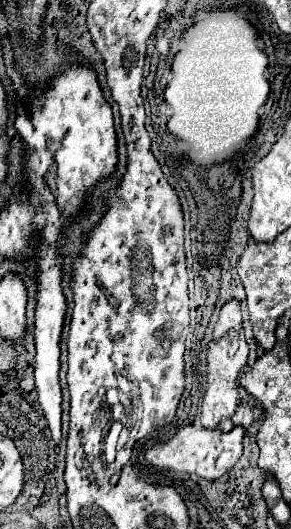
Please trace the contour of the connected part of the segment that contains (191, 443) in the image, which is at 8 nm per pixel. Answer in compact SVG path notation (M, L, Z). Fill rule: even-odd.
M186 426L178 430L168 442L156 444L146 452L146 460L150 466L160 468L160 470L174 470L174 472L186 472L186 474L196 474L206 480L218 480L230 468L238 462L242 456L242 438L244 438L244 428L236 426L232 432L220 432L220 430L204 430L196 426Z

